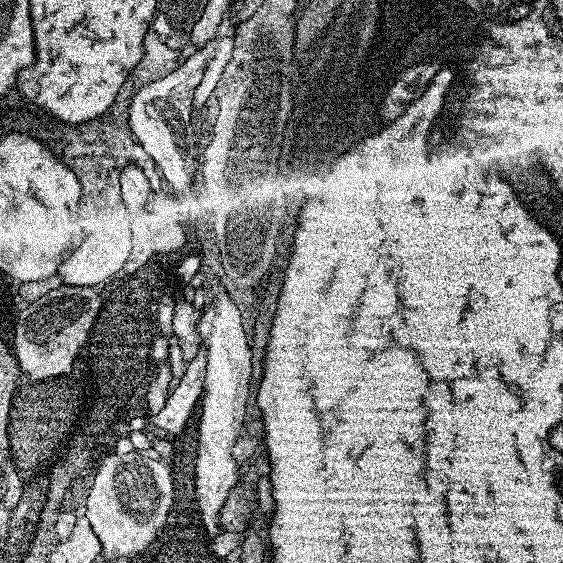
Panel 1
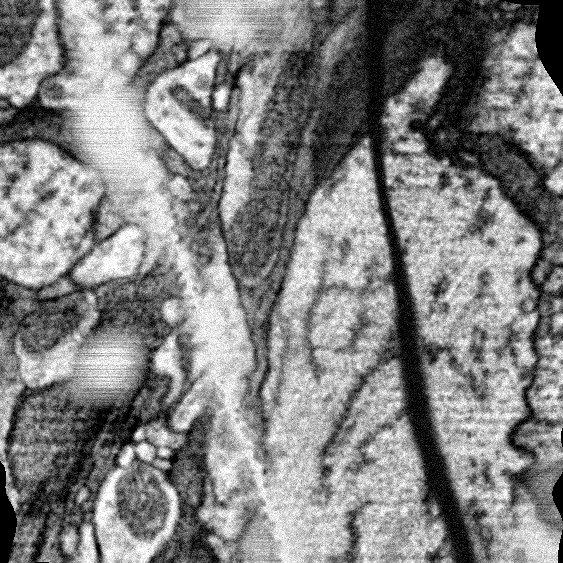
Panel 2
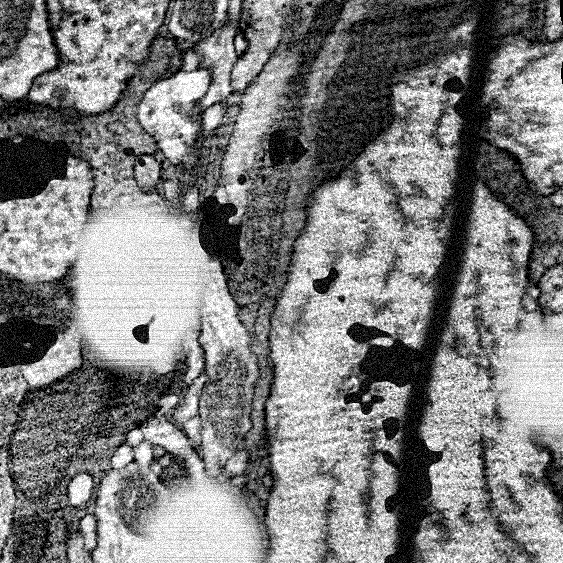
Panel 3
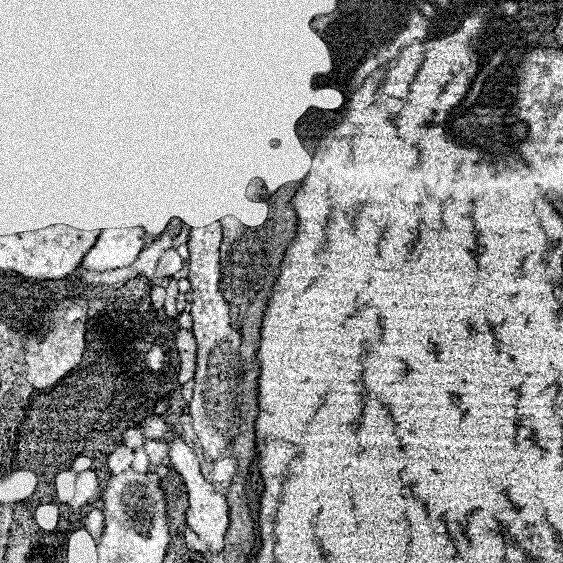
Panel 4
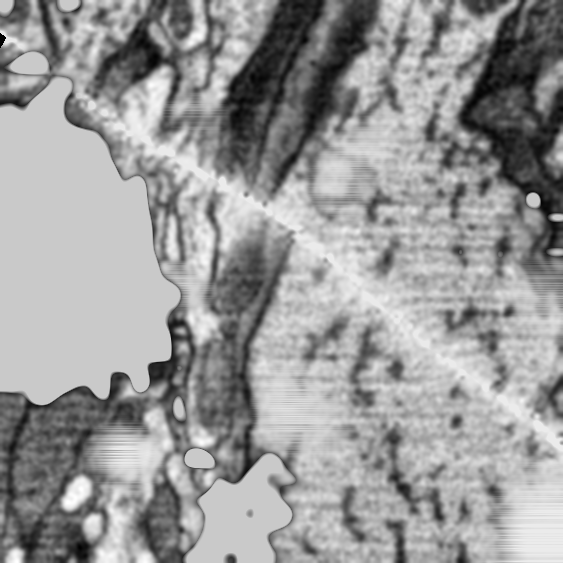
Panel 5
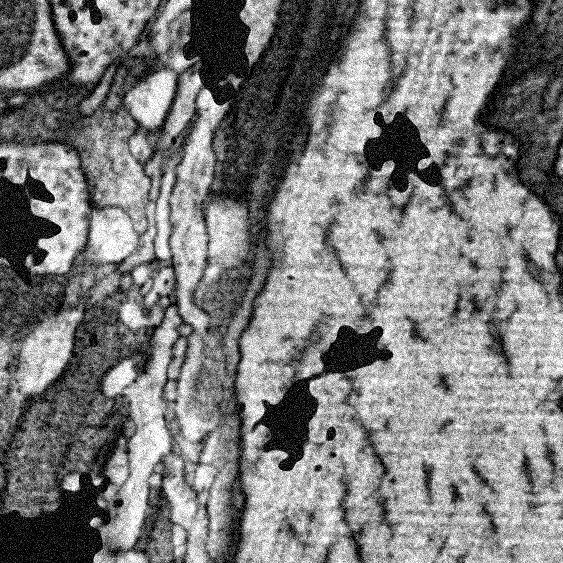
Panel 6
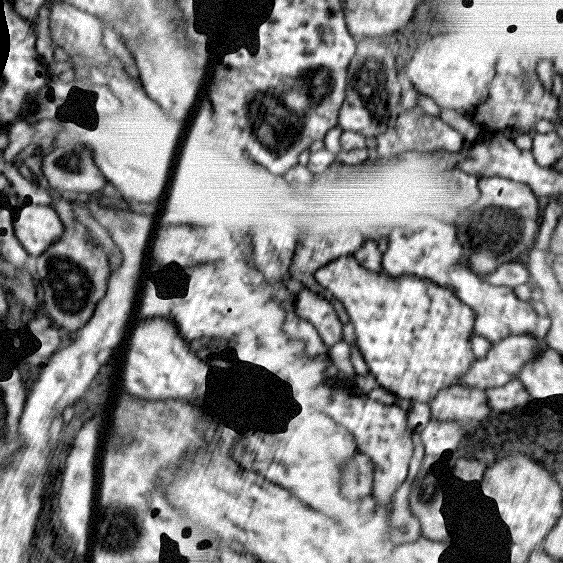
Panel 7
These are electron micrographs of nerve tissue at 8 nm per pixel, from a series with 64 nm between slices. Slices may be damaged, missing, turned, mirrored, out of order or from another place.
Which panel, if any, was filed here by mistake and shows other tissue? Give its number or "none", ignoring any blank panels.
7

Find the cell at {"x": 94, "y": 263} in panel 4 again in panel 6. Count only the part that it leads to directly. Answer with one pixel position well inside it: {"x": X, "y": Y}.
{"x": 112, "y": 238}

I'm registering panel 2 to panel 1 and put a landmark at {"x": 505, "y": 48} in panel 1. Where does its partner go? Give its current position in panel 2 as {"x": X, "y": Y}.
{"x": 496, "y": 43}

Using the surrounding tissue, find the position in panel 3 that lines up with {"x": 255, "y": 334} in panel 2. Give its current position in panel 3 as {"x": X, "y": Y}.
{"x": 260, "y": 345}

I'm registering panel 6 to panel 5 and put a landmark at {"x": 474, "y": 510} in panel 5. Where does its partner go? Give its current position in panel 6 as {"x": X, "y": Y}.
{"x": 468, "y": 505}

